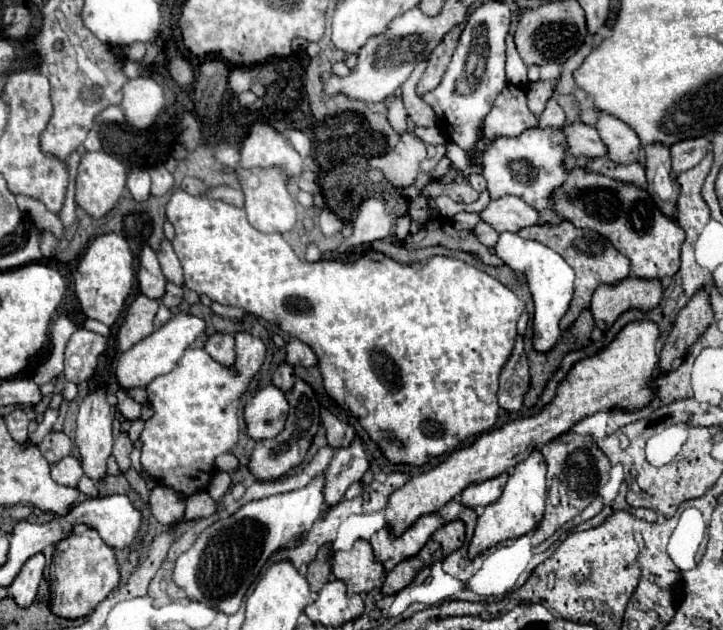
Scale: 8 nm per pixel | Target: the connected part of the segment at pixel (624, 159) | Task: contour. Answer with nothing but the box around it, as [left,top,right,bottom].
[594,114,640,164]

